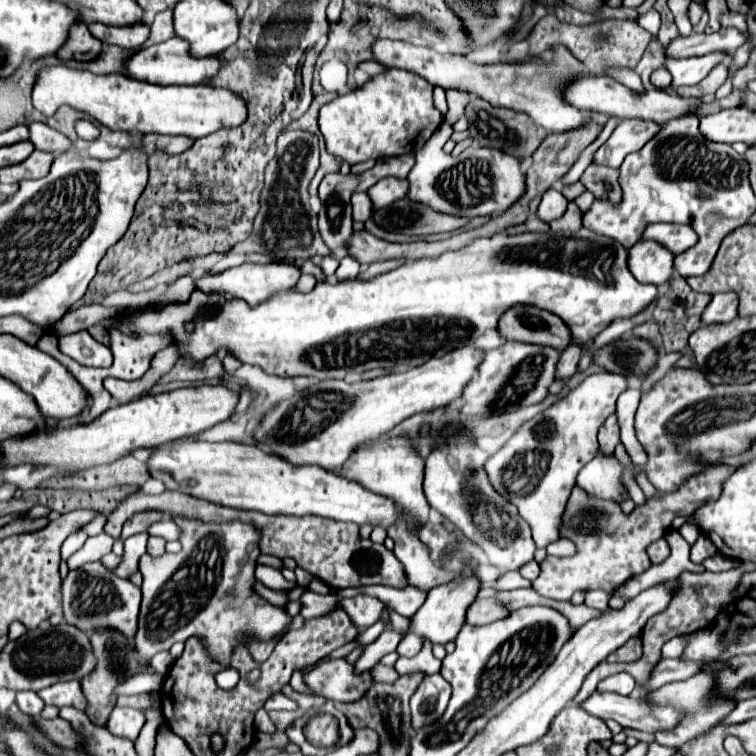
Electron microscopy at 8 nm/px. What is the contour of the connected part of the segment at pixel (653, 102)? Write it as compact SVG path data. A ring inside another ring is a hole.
M587 77L587 79L579 79L577 83L569 85L569 89L565 91L565 99L579 107L579 109L587 109L587 111L597 111L597 113L605 113L605 115L615 115L619 119L649 119L655 121L659 125L677 119L677 117L685 117L685 115L695 115L701 101L697 97L679 97L679 95L671 95L667 91L659 91L659 89L647 89L643 93L631 91L629 87L621 85L619 81L611 79L611 77Z

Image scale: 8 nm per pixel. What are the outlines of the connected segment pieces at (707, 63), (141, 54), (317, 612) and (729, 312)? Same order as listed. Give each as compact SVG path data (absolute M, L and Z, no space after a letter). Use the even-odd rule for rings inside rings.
M709 53L701 57L667 57L665 67L673 75L673 87L681 85L695 85L707 77L707 73L717 65L729 59L729 53Z
M173 37L165 43L147 47L137 51L127 61L127 71L131 77L147 83L159 83L159 85L199 85L211 81L219 69L223 67L223 59L219 55L209 57L193 57L191 45L187 41L181 41L179 37Z
M307 591L301 597L301 603L303 603L301 615L305 619L319 619L319 617L325 617L325 615L329 615L331 611L335 611L339 607L339 597L335 593L319 595L319 593Z
M733 291L727 293L717 293L713 295L711 303L705 307L701 321L703 325L707 323L727 323L737 317L737 297Z

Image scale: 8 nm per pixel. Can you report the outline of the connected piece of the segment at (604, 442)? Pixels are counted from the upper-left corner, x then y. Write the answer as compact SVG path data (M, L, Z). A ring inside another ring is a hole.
M611 415L599 429L599 445L601 445L601 451L609 455L613 453L617 443L619 443L619 425L617 425L617 417Z

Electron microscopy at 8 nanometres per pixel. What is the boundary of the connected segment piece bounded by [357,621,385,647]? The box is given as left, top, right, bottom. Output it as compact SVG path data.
M377 621L377 623L375 623L375 625L371 625L369 629L361 631L361 633L357 635L357 641L361 643L361 647L365 647L365 645L373 643L373 641L383 633L383 629L385 629L385 623L383 623L383 621Z

